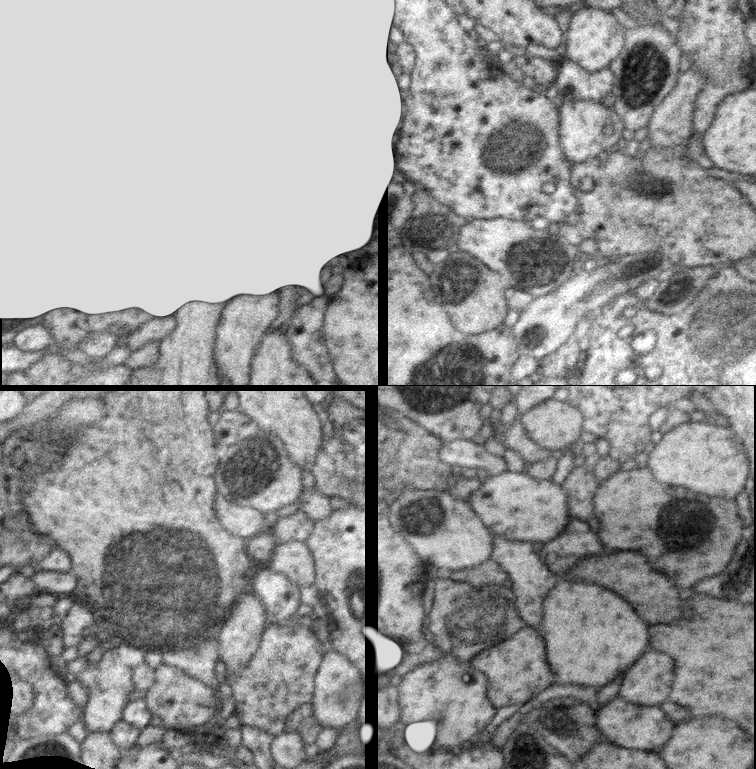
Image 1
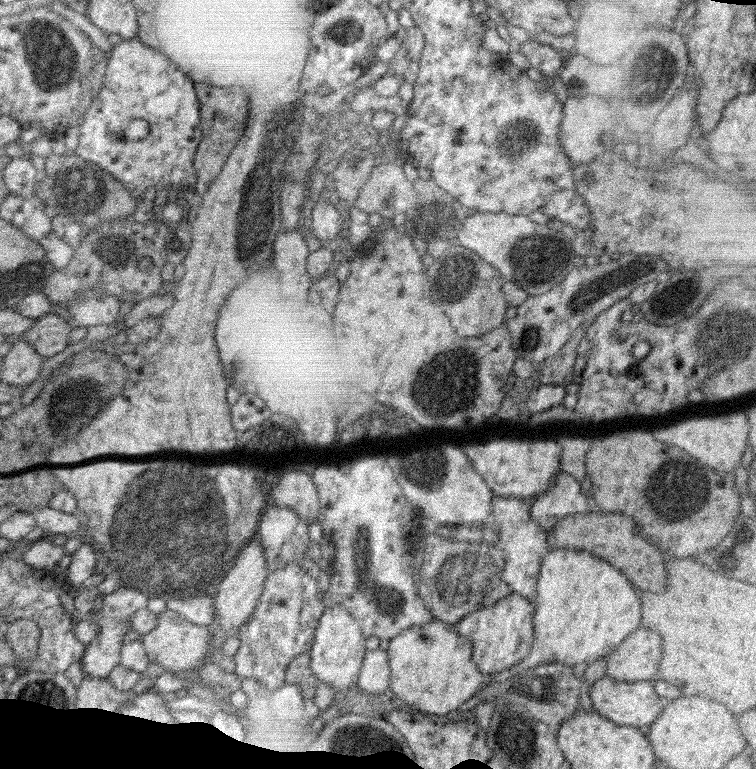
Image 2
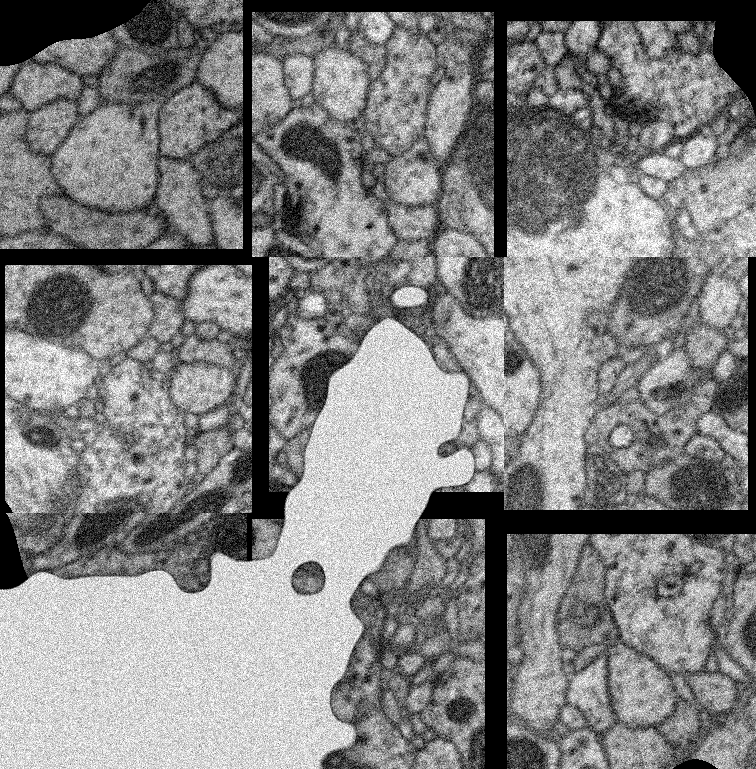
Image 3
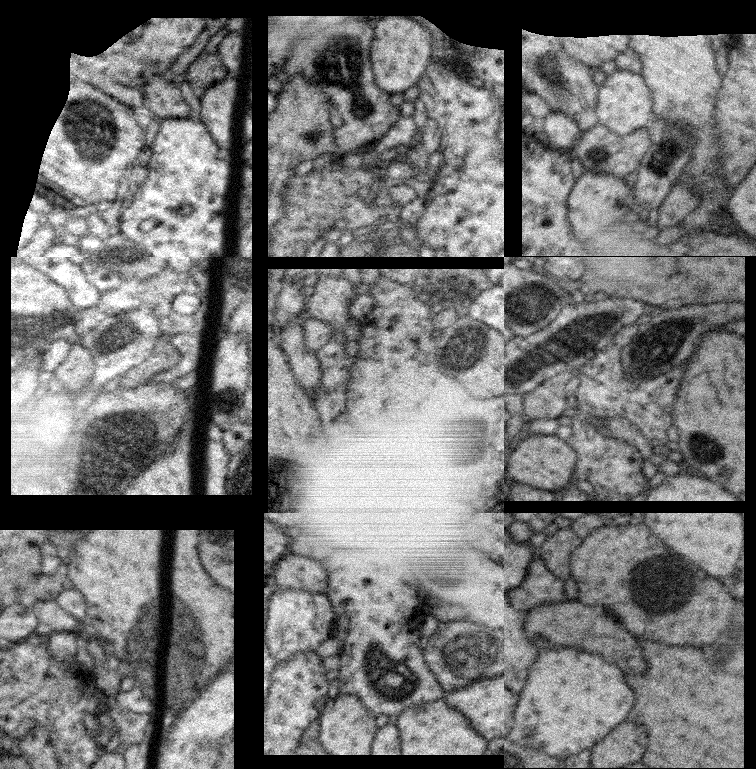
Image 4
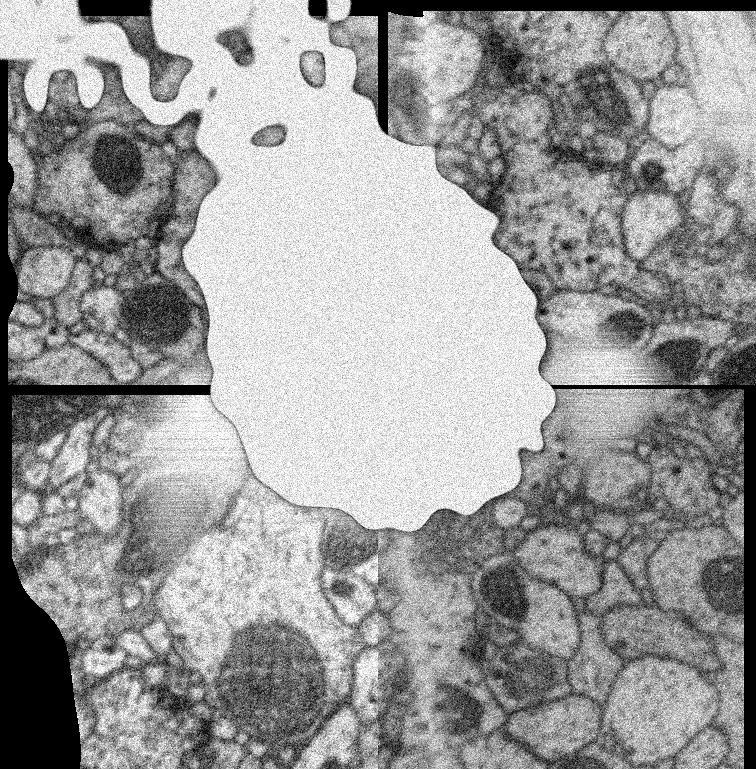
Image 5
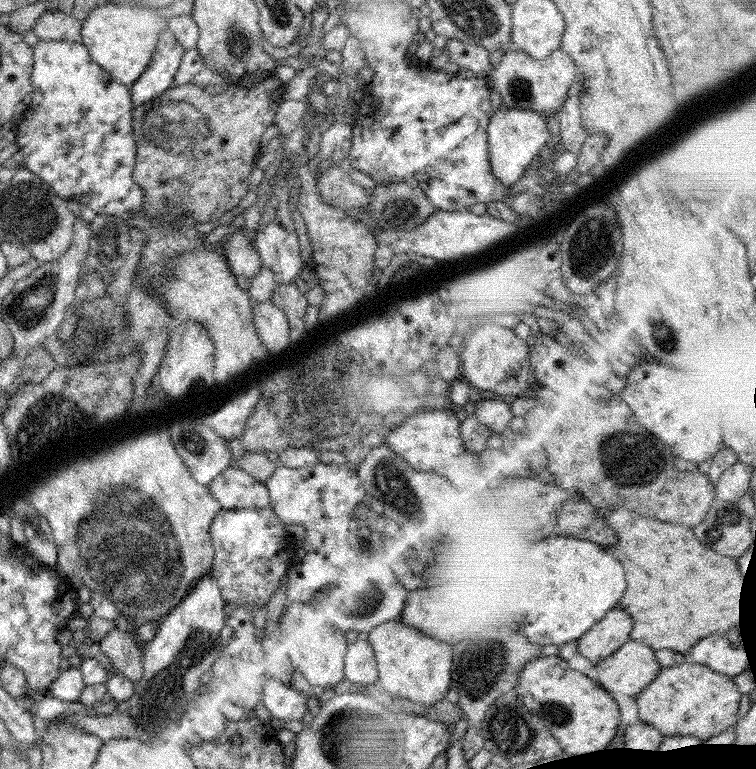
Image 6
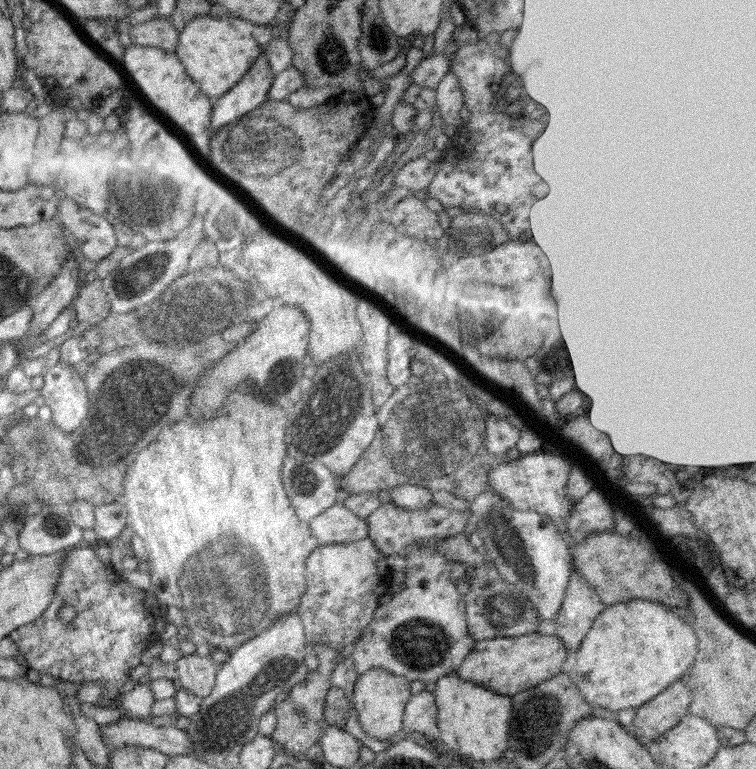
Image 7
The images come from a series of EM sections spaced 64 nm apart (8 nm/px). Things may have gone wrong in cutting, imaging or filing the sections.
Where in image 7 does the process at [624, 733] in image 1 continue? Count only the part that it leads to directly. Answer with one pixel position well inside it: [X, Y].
[693, 743]

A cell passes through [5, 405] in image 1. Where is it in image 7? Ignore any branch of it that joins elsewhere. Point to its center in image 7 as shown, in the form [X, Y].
[63, 389]

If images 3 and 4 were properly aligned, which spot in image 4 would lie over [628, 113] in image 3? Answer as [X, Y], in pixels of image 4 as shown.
[78, 678]

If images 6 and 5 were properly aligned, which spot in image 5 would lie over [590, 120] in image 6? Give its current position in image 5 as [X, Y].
[717, 201]

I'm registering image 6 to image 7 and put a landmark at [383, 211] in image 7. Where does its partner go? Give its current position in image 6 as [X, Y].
[312, 186]

